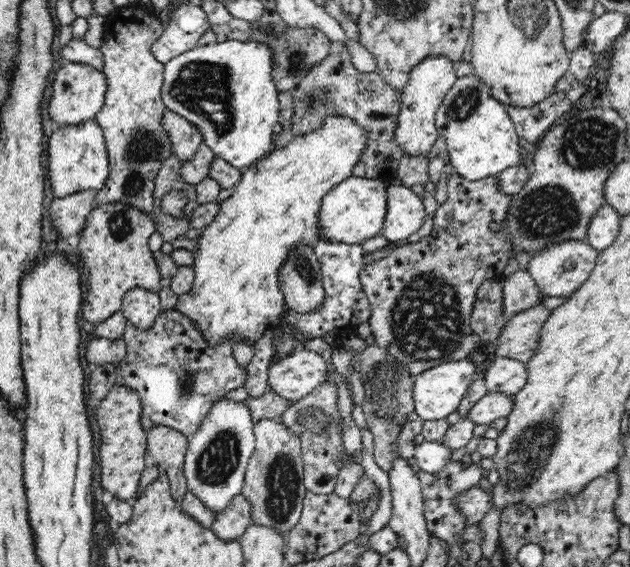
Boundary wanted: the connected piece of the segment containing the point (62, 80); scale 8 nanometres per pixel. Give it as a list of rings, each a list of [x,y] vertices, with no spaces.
[[[66,62],[55,73],[51,83],[51,99],[47,105],[47,113],[60,126],[71,126],[83,123],[94,117],[102,110],[104,95],[107,91],[107,80],[103,71],[97,71],[84,63]]]

